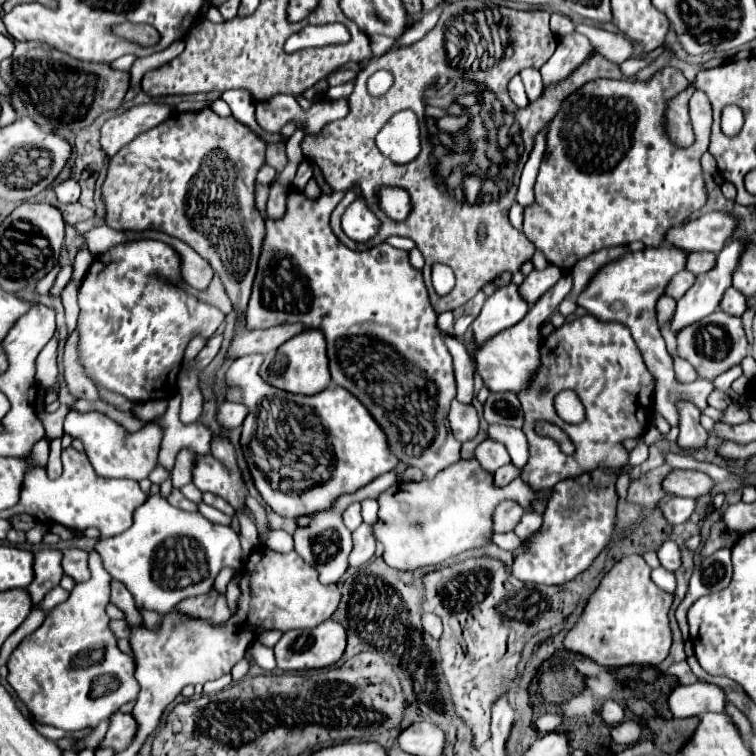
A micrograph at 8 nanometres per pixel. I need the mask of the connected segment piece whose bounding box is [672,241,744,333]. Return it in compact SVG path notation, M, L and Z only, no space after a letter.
M744 241L728 243L718 253L716 265L708 273L698 275L692 289L688 289L688 293L678 299L678 307L672 319L674 333L718 309L724 291L732 285L732 271L736 269L742 249Z

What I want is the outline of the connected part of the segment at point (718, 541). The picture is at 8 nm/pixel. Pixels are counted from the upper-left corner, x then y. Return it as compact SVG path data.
M720 519L720 521L716 521L714 527L710 529L710 535L708 535L708 539L706 539L706 543L704 543L700 555L702 555L702 557L708 557L708 555L712 555L714 551L718 551L718 549L722 549L722 547L732 547L736 541L738 541L738 535L736 535L734 531L726 531L724 521Z

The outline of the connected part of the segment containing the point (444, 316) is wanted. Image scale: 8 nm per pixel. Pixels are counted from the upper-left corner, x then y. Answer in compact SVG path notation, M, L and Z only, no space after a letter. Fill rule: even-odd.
M450 311L440 313L440 315L438 315L436 325L438 325L438 329L440 329L444 335L452 335L452 337L456 337L456 333L454 333L454 325L452 325L452 315L450 315Z

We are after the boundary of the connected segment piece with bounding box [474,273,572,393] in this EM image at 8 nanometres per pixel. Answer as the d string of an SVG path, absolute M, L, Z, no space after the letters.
M564 273L564 277L548 291L544 293L544 297L540 297L540 301L536 301L536 305L532 305L532 309L526 313L526 317L514 325L512 329L500 331L496 337L488 339L482 347L474 349L474 361L476 361L476 369L478 375L482 375L484 385L492 391L522 391L526 389L526 385L530 383L530 379L534 377L536 369L540 367L540 325L556 311L558 303L572 291L572 275Z

